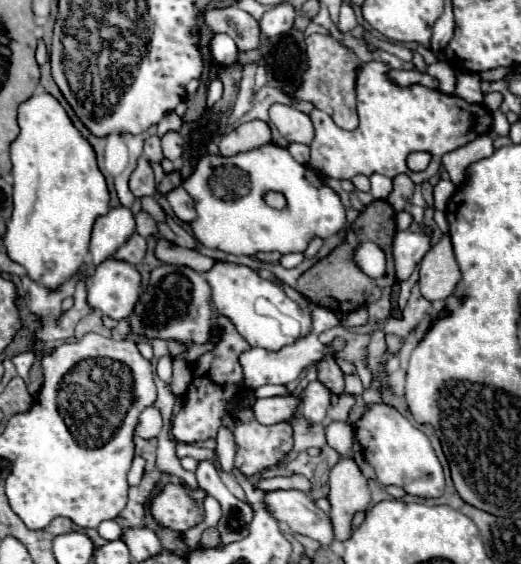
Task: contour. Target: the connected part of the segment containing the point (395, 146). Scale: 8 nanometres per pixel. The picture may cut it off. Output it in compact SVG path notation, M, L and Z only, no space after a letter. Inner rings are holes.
M370 62L370 64L364 64L361 72L356 81L356 92L358 101L358 114L359 114L359 126L356 130L348 132L348 130L342 130L334 124L334 120L322 112L322 110L312 110L310 118L312 118L312 124L314 124L314 140L310 144L310 150L312 150L312 156L310 156L310 168L320 172L322 176L330 176L330 178L338 178L338 180L344 180L344 178L352 178L356 174L364 174L364 176L370 176L374 172L378 174L384 174L388 178L394 178L396 174L408 174L414 184L422 184L426 182L430 176L434 176L440 168L440 158L442 154L450 152L450 150L456 150L458 146L464 146L466 142L474 140L478 134L484 134L490 130L490 124L492 124L492 116L490 112L484 108L484 106L470 106L468 102L462 102L460 98L454 98L450 94L444 94L440 90L428 90L424 86L408 86L408 88L400 88L400 86L394 86L388 78L386 78L386 72L390 68L382 62ZM412 152L428 152L432 156L430 164L426 170L422 172L412 172L408 166L406 166L406 158L408 154Z

